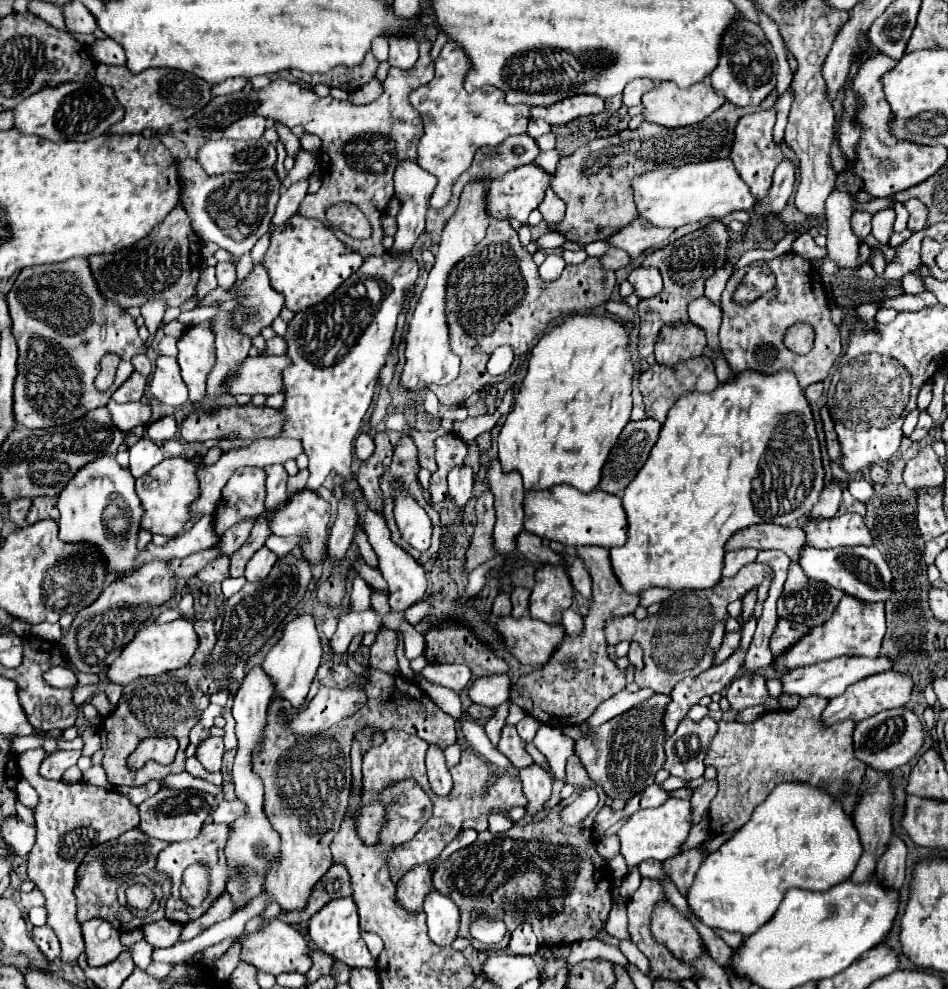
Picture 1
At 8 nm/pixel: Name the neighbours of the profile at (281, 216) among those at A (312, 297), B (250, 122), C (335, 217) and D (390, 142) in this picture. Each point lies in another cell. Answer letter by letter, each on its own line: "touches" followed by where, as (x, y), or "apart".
A: touches (285, 222)
B: apart
C: apart
D: touches (301, 202)

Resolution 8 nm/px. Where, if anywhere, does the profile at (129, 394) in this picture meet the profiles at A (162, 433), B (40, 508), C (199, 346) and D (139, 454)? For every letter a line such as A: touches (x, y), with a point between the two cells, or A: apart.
A: apart
B: apart
C: apart
D: apart

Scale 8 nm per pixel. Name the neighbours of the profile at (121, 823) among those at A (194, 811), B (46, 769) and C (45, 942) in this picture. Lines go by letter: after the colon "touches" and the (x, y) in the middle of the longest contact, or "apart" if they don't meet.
A: touches (139, 816)
B: touches (43, 776)
C: touches (57, 939)

